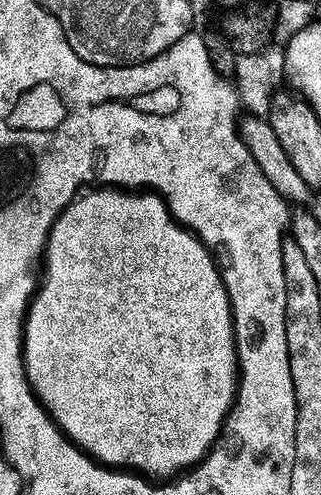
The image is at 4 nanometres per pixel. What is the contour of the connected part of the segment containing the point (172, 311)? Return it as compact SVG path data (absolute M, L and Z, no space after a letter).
M102 187L98 191L102 197L95 197L92 191L86 193L90 201L79 196L77 199L82 205L78 204L78 209L69 205L54 226L58 231L58 237L50 237L54 242L54 273L44 273L40 292L30 306L34 325L25 322L27 375L30 376L32 389L37 391L37 400L48 403L59 427L83 453L103 466L118 471L133 471L150 479L170 479L186 471L186 461L194 461L198 451L206 450L206 445L210 445L210 437L218 433L218 421L222 413L226 413L226 405L236 400L240 373L236 368L236 334L230 296L226 293L227 282L210 250L190 230L183 229L174 220L161 196L139 195L134 191L119 191L113 187Z

